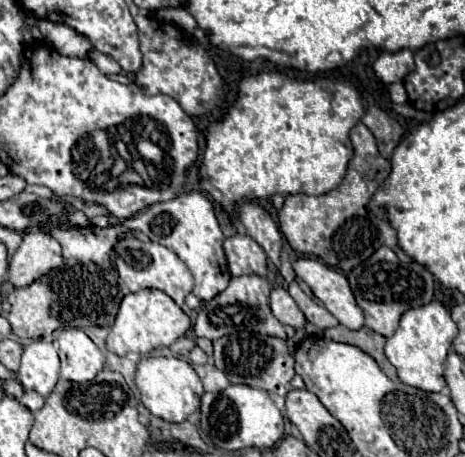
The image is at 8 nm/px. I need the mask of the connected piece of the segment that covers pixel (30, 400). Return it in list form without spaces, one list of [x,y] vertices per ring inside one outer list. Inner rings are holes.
[[[26,391],[20,401],[22,401],[30,411],[38,411],[38,409],[44,407],[44,397],[40,397],[36,391]]]

